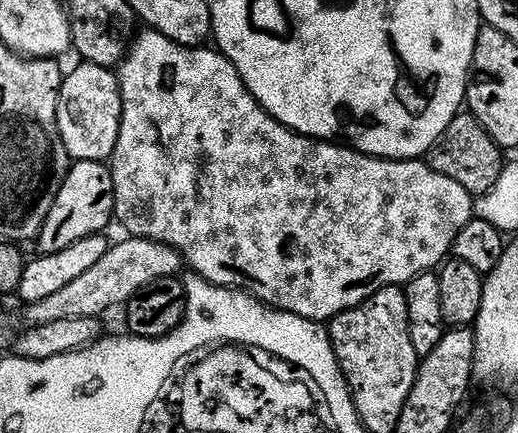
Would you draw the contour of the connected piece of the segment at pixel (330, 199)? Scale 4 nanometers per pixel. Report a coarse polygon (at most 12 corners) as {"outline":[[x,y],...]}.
{"outline":[[154,29],[113,168],[147,239],[330,321],[476,200],[287,128]]}

